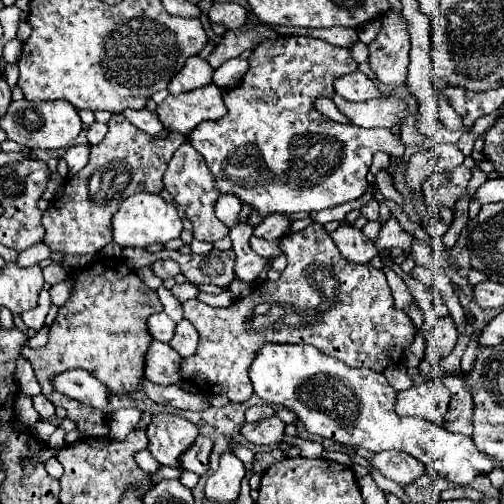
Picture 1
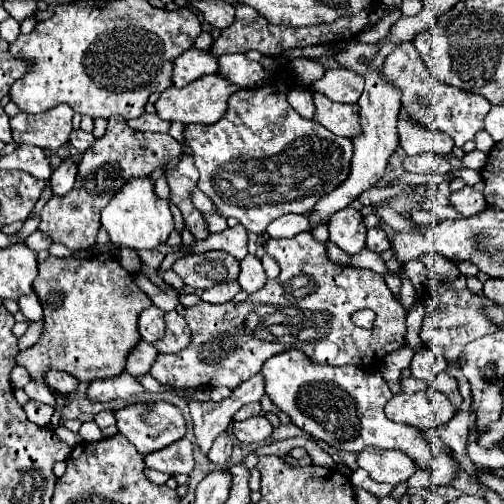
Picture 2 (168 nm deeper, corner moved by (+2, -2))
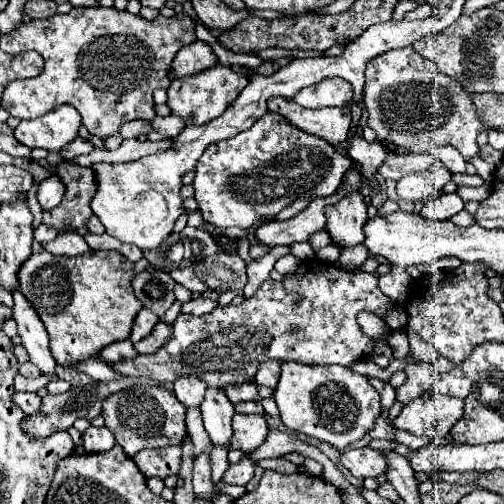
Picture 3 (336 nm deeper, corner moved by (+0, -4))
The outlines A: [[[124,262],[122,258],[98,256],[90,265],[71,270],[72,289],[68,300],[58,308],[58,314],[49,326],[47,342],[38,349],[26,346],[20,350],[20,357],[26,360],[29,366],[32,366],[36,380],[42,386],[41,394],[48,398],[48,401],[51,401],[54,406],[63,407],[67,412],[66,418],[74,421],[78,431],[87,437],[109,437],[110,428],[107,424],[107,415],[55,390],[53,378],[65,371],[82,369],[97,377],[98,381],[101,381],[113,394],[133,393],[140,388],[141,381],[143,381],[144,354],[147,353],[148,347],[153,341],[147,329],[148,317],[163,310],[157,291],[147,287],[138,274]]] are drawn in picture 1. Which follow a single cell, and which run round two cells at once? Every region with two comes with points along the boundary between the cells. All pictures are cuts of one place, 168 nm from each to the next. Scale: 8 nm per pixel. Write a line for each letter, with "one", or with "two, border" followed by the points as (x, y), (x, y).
A: one

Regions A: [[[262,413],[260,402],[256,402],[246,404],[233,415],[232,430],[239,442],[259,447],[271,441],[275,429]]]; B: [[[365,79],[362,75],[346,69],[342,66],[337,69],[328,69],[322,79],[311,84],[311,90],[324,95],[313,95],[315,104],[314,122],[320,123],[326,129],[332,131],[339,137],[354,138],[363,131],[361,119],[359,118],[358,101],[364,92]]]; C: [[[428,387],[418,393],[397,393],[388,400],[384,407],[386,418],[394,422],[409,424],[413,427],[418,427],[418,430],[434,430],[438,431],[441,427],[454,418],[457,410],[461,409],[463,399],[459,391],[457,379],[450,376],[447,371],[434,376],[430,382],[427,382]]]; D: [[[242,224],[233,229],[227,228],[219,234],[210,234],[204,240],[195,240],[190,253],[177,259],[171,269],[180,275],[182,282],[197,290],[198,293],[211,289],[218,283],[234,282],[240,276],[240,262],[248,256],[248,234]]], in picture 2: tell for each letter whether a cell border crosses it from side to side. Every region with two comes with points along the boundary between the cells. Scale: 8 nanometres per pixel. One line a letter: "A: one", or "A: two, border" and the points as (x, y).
A: two, border (260, 414), (246, 418), (233, 422)
B: two, border (324, 95), (338, 102), (356, 104)
C: two, border (428, 386), (441, 391), (456, 410)
D: two, border (190, 253), (199, 253), (206, 249), (223, 249), (239, 262)

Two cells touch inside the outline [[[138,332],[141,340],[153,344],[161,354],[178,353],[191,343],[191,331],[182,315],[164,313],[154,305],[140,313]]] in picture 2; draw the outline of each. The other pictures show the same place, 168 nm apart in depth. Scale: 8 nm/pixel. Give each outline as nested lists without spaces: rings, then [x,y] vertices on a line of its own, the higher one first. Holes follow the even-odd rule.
[[[151,305],[140,313],[138,319],[138,332],[141,340],[154,344],[165,336],[165,313],[158,307]]]
[[[177,311],[165,313],[166,330],[163,339],[154,343],[159,353],[173,354],[183,351],[191,343],[191,331]]]

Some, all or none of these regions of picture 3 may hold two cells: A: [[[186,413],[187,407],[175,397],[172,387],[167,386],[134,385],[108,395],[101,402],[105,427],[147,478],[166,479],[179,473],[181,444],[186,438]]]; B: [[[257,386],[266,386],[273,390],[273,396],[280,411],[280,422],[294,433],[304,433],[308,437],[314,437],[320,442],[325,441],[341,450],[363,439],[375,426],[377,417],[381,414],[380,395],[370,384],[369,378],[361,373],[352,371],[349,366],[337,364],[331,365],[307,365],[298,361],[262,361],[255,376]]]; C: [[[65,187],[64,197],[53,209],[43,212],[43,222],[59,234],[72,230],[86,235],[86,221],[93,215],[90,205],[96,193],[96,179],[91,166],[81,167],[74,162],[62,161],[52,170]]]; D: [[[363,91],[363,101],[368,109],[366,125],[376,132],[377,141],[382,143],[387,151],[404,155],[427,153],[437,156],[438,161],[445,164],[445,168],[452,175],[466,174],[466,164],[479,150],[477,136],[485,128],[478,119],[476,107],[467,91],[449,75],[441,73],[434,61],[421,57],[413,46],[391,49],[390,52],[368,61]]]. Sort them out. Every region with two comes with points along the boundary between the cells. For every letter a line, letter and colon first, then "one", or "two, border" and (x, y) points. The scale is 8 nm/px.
A: two, border (180, 446), (166, 445), (142, 448), (133, 458)
B: two, border (281, 362), (280, 374), (274, 390)
C: one
D: two, border (437, 155), (437, 151), (441, 147), (450, 145), (460, 153), (466, 163)

